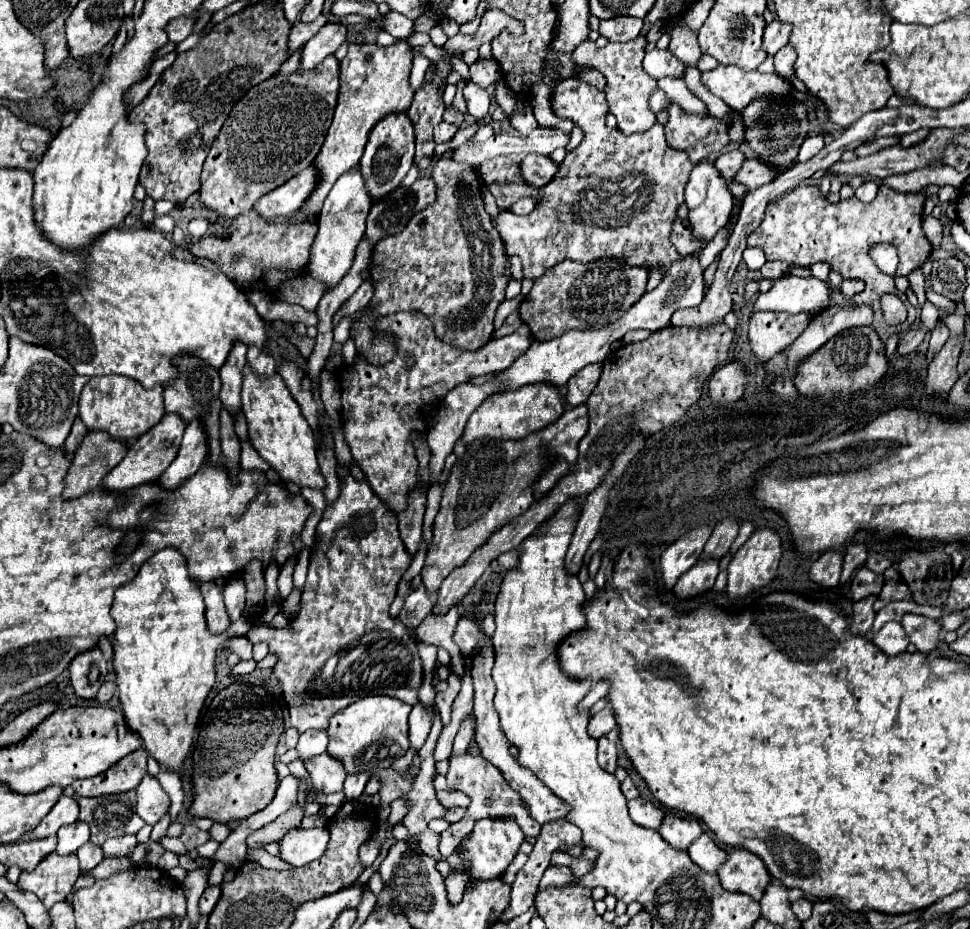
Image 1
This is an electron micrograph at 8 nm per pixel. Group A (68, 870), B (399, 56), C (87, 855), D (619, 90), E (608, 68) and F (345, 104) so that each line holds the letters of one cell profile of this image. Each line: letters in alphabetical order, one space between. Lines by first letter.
A
B F
C
D E

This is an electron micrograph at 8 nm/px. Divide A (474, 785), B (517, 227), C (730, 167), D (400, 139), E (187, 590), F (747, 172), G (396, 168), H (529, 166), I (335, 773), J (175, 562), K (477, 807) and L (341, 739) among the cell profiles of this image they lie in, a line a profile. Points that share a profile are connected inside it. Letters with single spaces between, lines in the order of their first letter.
A K
B
C
D G
E J
F
H
I
L

